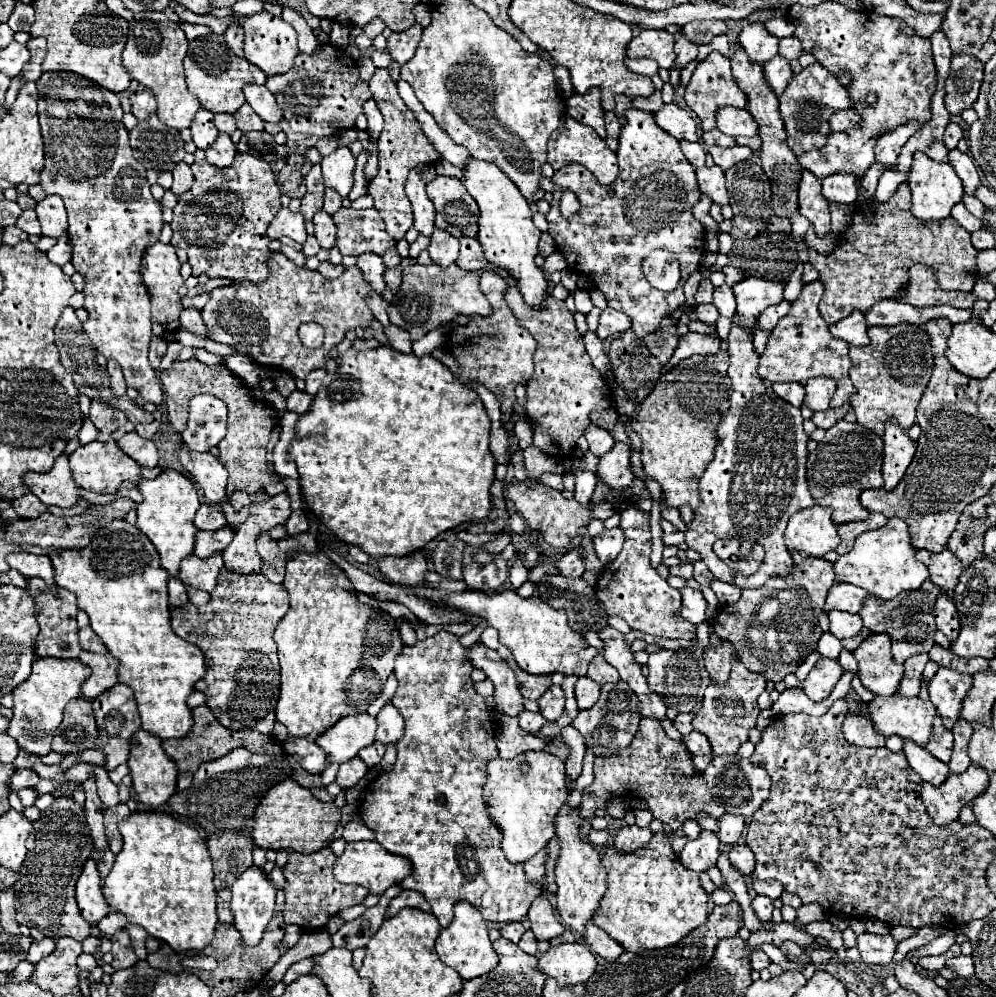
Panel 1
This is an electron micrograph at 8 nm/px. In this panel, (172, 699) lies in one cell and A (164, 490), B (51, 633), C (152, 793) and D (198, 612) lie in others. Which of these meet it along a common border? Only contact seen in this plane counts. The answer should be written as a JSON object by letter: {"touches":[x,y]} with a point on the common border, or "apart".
{"A":{"touches":[154,549]},"B":{"touches":[70,591]},"C":{"touches":[151,733]},"D":{"touches":[190,643]}}

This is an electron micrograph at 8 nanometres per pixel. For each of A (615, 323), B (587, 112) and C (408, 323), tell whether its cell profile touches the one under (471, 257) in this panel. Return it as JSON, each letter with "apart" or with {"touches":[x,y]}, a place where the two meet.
{"A":"apart","B":"apart","C":{"touches":[465,270]}}

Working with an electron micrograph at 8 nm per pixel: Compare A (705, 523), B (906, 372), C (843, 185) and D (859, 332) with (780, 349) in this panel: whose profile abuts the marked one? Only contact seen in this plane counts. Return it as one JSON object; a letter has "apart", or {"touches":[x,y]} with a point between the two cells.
{"A":{"touches":[757,368]},"B":{"touches":[848,372]},"C":"apart","D":{"touches":[838,337]}}

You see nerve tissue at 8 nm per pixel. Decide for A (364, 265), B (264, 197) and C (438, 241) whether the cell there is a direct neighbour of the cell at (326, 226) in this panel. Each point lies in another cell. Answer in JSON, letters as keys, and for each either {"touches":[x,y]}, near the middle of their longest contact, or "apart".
{"A":"apart","B":"apart","C":"apart"}

